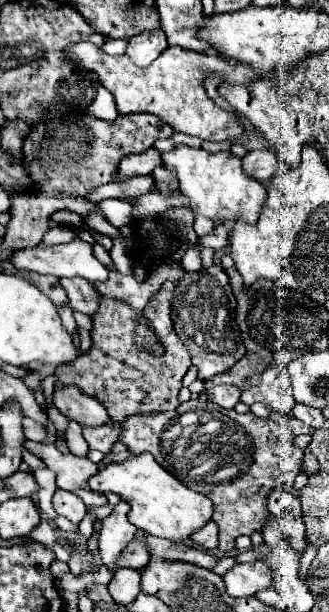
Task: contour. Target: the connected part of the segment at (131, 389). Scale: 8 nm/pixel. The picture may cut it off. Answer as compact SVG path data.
M166 280L160 290L150 298L142 316L154 330L158 342L162 342L164 354L150 354L134 344L134 328L138 324L138 312L124 300L100 296L98 310L92 318L92 346L88 352L80 352L74 362L56 368L56 380L62 384L76 384L84 394L98 398L114 422L122 422L126 416L144 414L146 408L178 408L178 392L182 378L192 366L190 352L174 332L172 324L172 294L178 280Z

